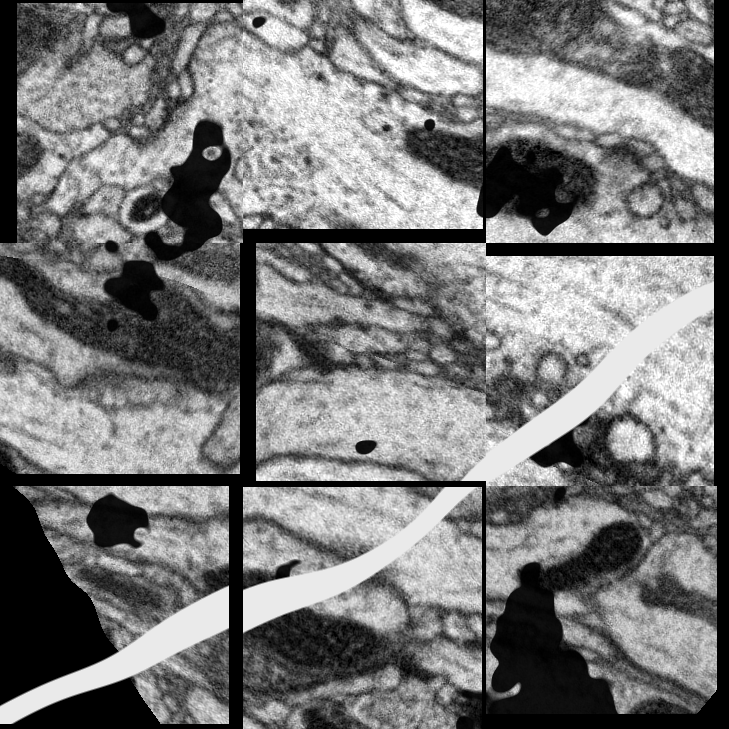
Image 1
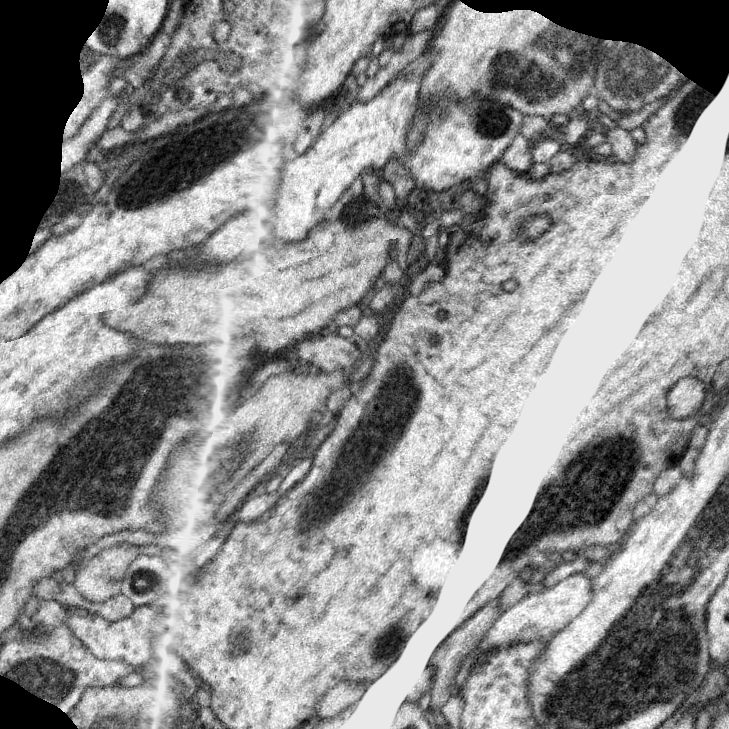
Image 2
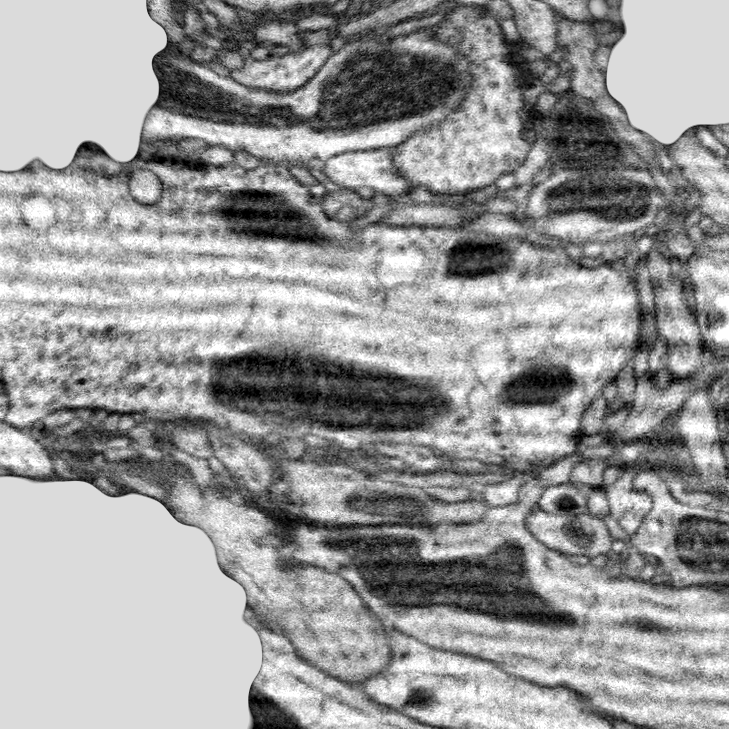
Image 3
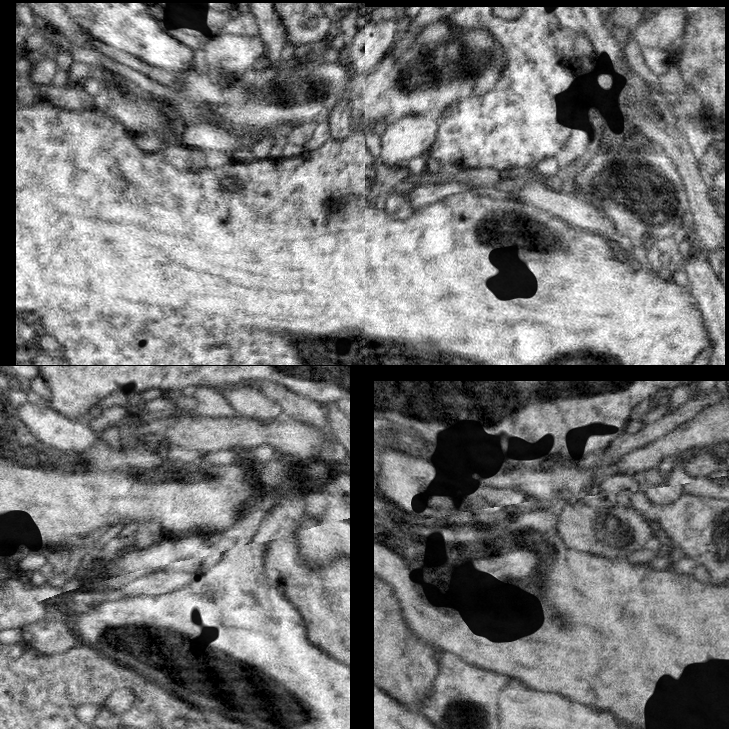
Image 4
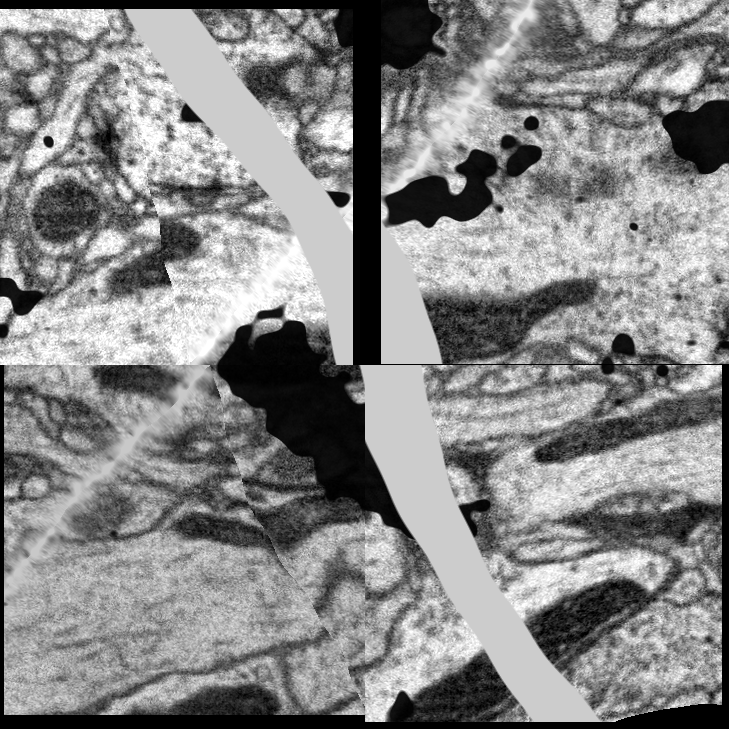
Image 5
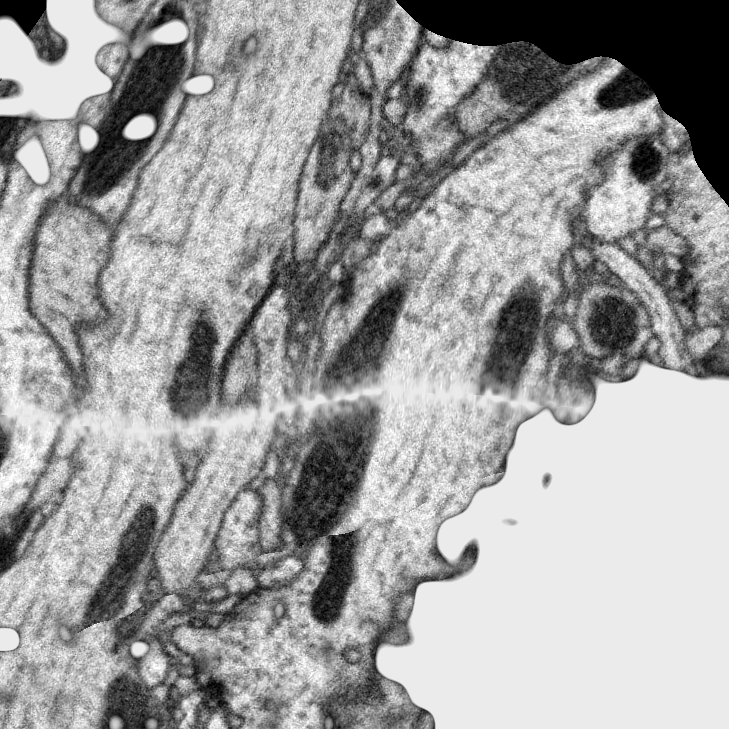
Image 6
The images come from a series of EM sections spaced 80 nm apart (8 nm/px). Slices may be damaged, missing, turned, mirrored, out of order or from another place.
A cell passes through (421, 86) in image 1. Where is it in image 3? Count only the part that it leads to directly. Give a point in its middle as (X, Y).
(358, 168)

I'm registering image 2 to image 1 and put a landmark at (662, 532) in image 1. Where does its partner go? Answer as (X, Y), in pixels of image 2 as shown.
(536, 121)

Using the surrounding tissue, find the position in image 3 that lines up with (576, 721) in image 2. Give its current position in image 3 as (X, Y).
(458, 75)

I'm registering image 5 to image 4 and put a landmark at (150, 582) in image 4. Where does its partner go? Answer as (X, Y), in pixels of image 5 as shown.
(584, 543)

